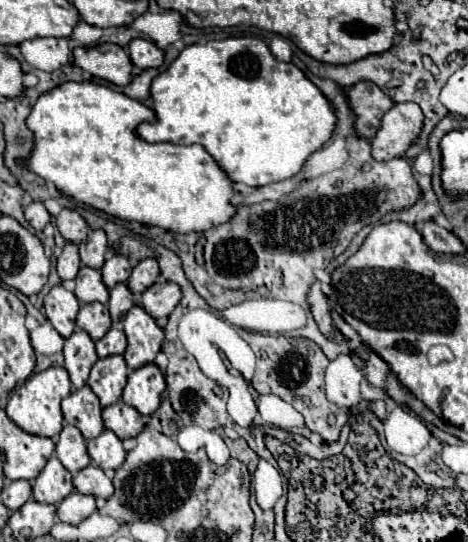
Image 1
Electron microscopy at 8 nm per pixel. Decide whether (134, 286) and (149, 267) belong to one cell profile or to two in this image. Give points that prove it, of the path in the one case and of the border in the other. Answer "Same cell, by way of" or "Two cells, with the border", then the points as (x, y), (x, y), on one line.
Same cell, by way of (137, 272)

